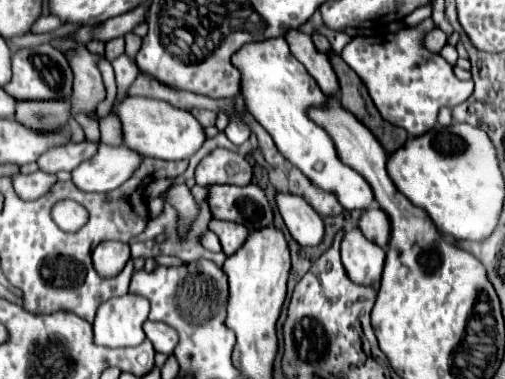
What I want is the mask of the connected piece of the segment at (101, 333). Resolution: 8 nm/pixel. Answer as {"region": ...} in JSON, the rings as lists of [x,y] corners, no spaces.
{"region":[[[126,293],[104,301],[94,319],[94,339],[106,347],[136,347],[146,335],[142,323],[148,319],[150,303],[142,295]]]}

